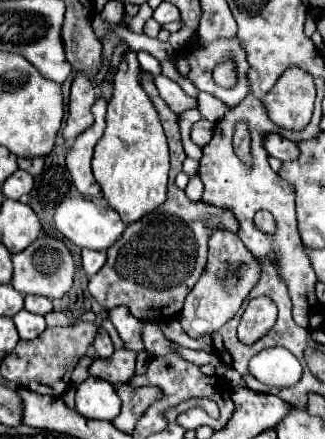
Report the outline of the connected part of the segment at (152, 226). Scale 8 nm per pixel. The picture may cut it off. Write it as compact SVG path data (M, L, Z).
M143 72L141 86L159 110L161 124L165 128L165 136L169 140L170 171L167 184L167 200L153 214L145 214L137 222L127 224L121 238L107 250L107 262L89 280L91 296L105 308L127 306L129 312L147 320L147 316L155 316L161 322L171 320L183 308L185 296L191 292L207 262L207 240L219 228L223 214L219 210L207 208L205 202L191 202L183 190L175 186L175 177L182 171L185 152L181 144L177 114L167 106L167 102L159 96L151 74Z

